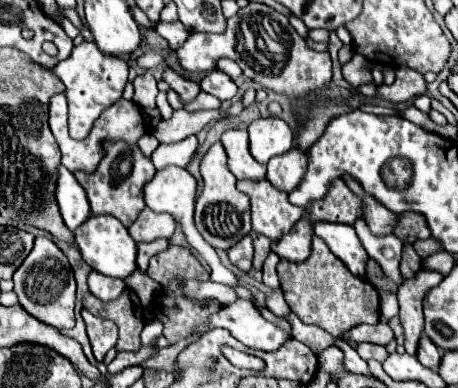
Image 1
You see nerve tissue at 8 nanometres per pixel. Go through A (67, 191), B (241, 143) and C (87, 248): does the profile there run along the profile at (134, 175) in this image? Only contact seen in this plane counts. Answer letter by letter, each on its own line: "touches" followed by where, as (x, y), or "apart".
A: touches (83, 190)
B: apart
C: touches (113, 216)

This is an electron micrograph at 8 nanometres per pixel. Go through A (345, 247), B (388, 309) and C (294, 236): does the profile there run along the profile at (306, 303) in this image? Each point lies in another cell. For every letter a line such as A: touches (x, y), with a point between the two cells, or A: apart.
A: touches (338, 258)
B: touches (378, 303)
C: touches (302, 260)

